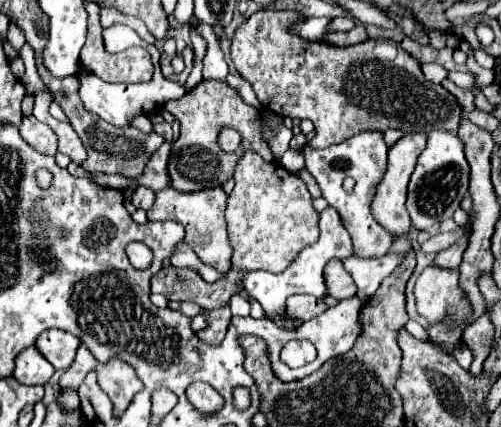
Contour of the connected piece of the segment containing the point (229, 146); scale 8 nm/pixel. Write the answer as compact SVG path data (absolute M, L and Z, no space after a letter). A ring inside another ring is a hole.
M224 126L224 128L220 128L218 144L220 144L220 148L224 148L224 152L228 152L228 154L230 154L230 152L236 152L236 150L240 148L242 138L240 138L240 134L238 134L236 130L232 130L232 128Z

